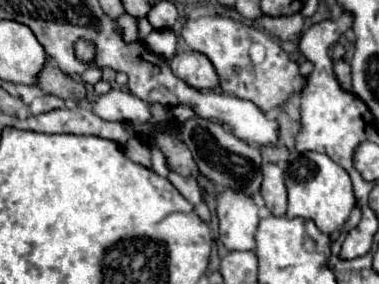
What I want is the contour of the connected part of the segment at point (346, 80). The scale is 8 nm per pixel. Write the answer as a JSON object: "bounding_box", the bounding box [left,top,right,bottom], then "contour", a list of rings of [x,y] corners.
{"bounding_box":[334,59,352,91],"contour":[[[340,59],[340,61],[336,61],[336,65],[334,65],[334,73],[336,73],[336,79],[338,79],[340,87],[346,89],[346,91],[352,91],[352,81],[350,81],[352,69],[350,69],[350,65]]]}

